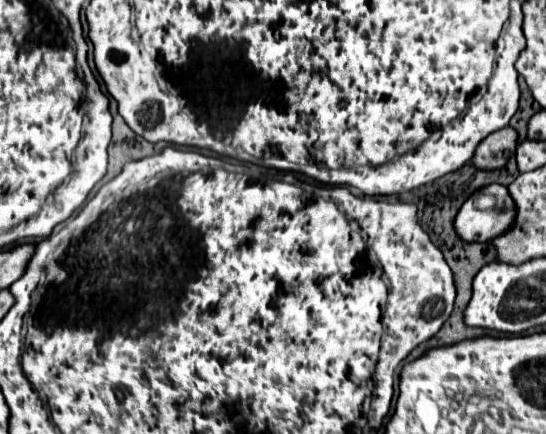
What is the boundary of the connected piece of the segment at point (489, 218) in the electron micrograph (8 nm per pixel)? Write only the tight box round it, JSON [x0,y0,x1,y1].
[453,183,515,243]

